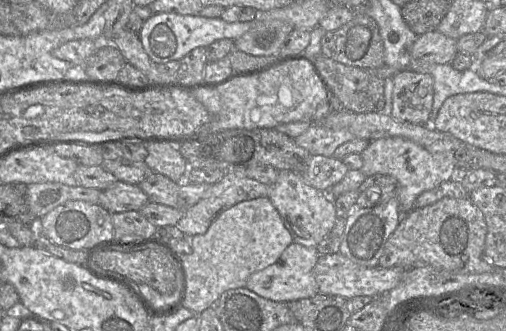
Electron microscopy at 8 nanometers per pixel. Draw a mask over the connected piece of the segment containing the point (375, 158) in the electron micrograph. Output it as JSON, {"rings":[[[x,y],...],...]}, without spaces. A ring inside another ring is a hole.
{"rings":[[[402,137],[372,140],[360,154],[363,161],[360,170],[366,177],[374,174],[387,174],[397,180],[396,196],[402,217],[414,209],[415,201],[421,193],[455,178],[457,174],[454,151],[430,153],[424,147]]]}

